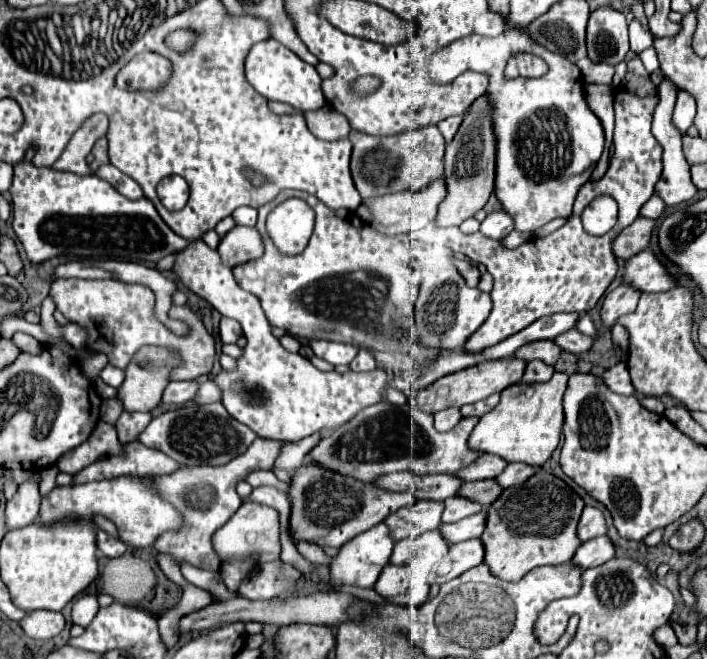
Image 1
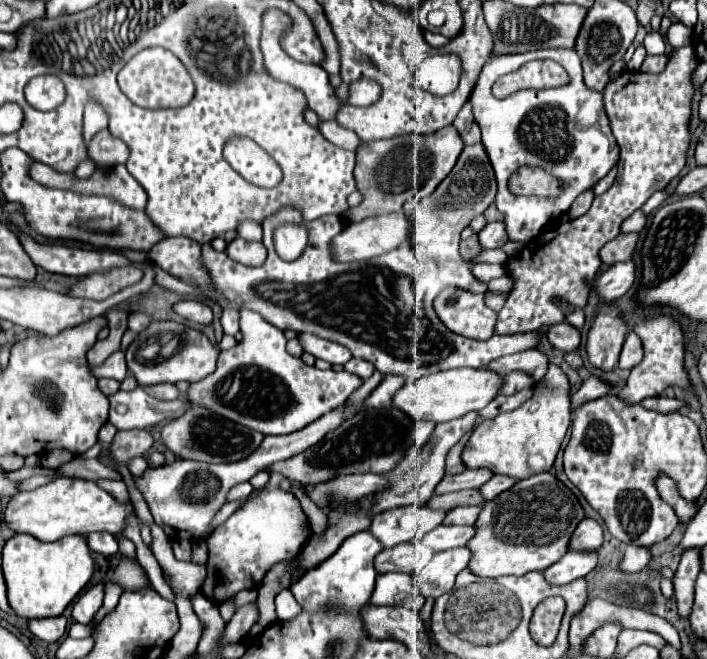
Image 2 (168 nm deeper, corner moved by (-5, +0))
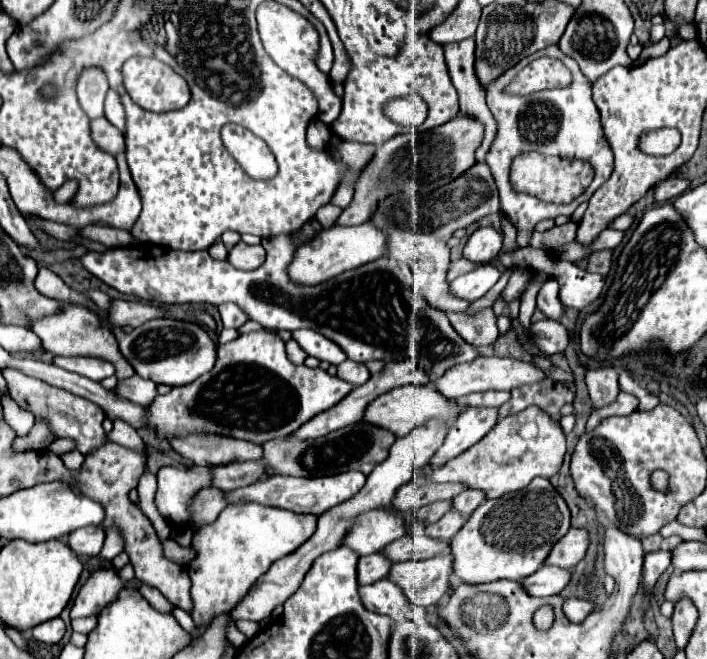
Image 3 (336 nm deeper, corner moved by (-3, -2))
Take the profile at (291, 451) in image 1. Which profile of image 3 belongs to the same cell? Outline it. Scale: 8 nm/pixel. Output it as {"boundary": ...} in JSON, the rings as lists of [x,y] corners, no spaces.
{"boundary":[[[234,503],[214,523],[196,531],[192,537],[196,559],[186,567],[192,579],[194,611],[190,615],[194,623],[204,625],[220,613],[230,613],[274,561],[290,555],[312,537],[316,519],[316,515],[300,515],[262,503]]]}

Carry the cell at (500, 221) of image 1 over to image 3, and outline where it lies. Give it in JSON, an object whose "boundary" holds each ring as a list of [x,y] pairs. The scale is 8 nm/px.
{"boundary":[[[492,227],[476,229],[464,247],[464,257],[478,263],[490,263],[502,249],[502,233]]]}

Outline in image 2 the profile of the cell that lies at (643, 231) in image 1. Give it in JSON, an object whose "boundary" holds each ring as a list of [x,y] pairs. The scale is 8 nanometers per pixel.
{"boundary":[[[628,233],[628,235],[618,235],[610,243],[606,243],[600,249],[600,259],[604,265],[614,265],[620,261],[630,261],[634,247],[638,241],[638,233]]]}

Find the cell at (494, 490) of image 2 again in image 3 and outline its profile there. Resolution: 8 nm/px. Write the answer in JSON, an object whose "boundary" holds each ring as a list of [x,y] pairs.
{"boundary":[[[466,489],[462,491],[458,497],[454,497],[454,509],[460,511],[462,515],[470,517],[474,513],[474,509],[484,503],[484,491],[476,491],[476,489]]]}

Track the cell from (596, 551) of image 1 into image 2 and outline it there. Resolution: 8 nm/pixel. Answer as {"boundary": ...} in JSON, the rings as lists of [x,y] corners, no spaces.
{"boundary":[[[566,553],[562,561],[556,561],[550,565],[550,569],[544,571],[544,577],[550,585],[566,585],[580,577],[586,577],[598,561],[598,553]]]}

